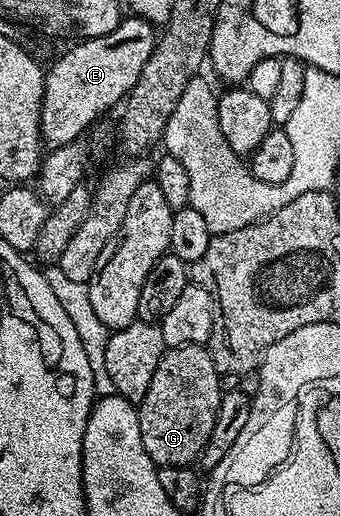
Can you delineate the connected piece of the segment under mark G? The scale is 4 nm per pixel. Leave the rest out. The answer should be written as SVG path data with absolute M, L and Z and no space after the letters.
M174 346L166 349L165 355L159 360L159 368L155 368L155 376L151 376L151 388L147 388L147 396L137 406L137 415L139 416L139 432L143 436L143 448L151 456L151 460L160 468L163 466L193 466L198 461L211 436L211 428L215 428L215 416L219 412L222 392L219 388L219 378L215 364L211 360L208 349L205 346Z

